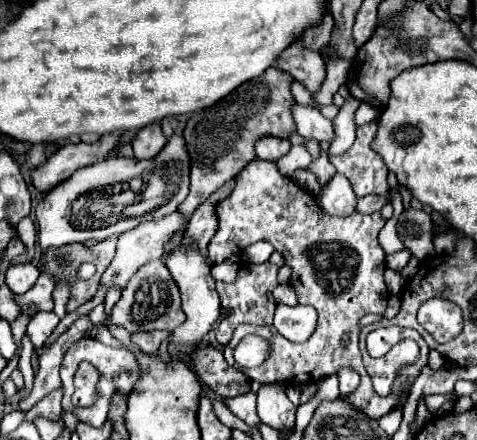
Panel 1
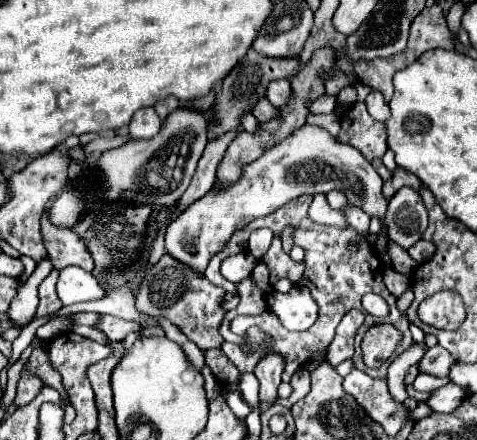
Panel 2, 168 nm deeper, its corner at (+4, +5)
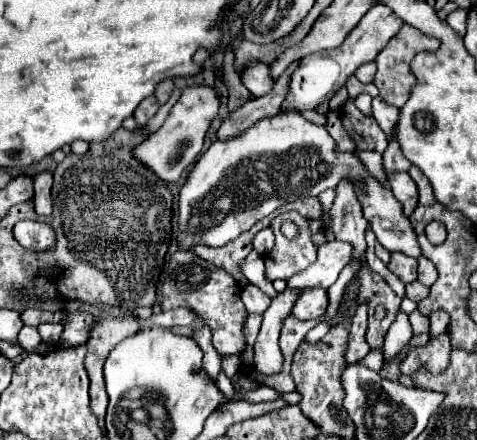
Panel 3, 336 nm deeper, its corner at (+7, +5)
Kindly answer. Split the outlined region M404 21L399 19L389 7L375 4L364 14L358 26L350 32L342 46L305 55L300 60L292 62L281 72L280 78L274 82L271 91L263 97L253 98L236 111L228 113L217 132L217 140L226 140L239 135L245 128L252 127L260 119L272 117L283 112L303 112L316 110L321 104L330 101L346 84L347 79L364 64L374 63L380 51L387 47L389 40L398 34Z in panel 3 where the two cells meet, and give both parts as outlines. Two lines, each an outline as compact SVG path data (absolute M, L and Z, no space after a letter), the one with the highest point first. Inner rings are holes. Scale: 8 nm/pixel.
M382 4L373 5L358 22L358 26L350 32L342 46L311 53L299 60L298 67L289 74L288 93L280 104L279 112L316 110L321 104L328 104L330 98L346 84L347 79L356 72L358 67L375 62L376 56L384 47L387 47L389 40L398 34L404 24L404 21L399 19L389 7Z
M299 60L292 62L289 67L281 72L280 78L274 82L271 91L263 97L253 98L236 111L228 113L217 132L217 140L226 140L239 135L245 128L252 127L260 119L279 114L280 104L288 93L289 74L298 67Z

